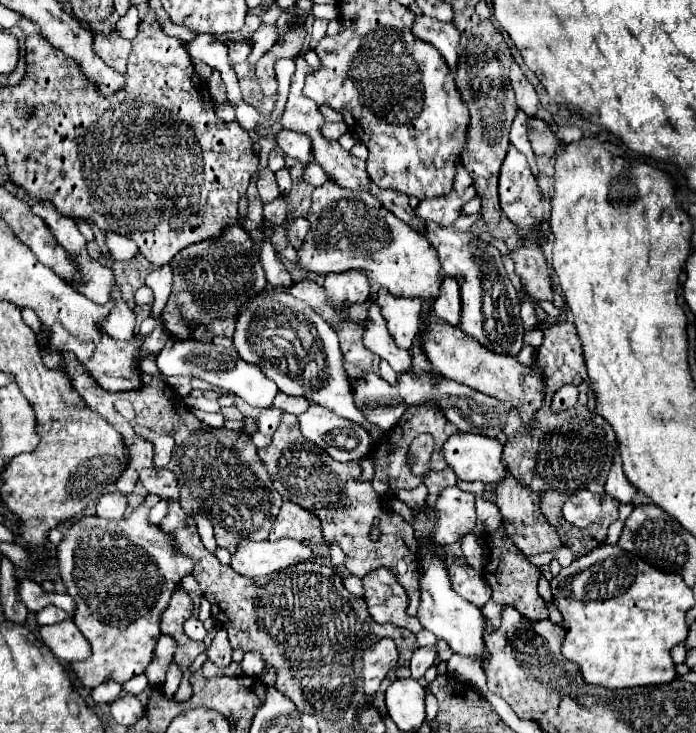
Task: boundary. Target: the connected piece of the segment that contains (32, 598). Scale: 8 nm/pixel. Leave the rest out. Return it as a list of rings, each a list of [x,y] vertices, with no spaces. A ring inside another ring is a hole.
[[[22,579],[20,587],[18,587],[18,597],[22,597],[22,601],[26,603],[26,607],[30,611],[42,611],[48,605],[60,607],[66,613],[74,613],[74,601],[70,599],[70,595],[66,593],[46,593],[38,583],[30,581],[30,579]]]

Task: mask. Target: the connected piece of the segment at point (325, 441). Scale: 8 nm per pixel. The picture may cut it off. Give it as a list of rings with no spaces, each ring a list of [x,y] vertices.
[[[310,405],[308,411],[304,411],[302,415],[298,415],[300,421],[300,431],[302,435],[312,441],[314,445],[318,445],[320,449],[324,449],[332,459],[336,461],[352,461],[352,459],[362,459],[372,451],[372,439],[368,435],[366,429],[362,429],[360,425],[336,415],[334,411],[320,407],[320,405]]]

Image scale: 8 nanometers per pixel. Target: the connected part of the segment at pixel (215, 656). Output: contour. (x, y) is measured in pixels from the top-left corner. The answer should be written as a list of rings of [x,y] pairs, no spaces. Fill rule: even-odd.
[[[218,629],[218,633],[216,633],[216,637],[212,639],[212,645],[210,645],[210,649],[206,651],[206,657],[214,663],[214,665],[218,665],[218,667],[228,667],[230,663],[232,663],[232,647],[230,647],[230,643],[228,643],[228,635],[226,635],[226,631],[224,629]]]

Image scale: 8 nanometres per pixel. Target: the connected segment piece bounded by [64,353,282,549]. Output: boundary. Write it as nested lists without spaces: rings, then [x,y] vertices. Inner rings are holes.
[[[64,353],[64,363],[74,389],[84,397],[88,407],[104,415],[110,421],[110,425],[118,429],[118,433],[126,435],[124,439],[128,443],[132,461],[116,483],[120,493],[124,495],[132,493],[134,485],[138,483],[138,471],[142,467],[154,467],[154,461],[150,459],[152,443],[140,443],[130,423],[114,409],[116,399],[126,399],[132,403],[134,421],[138,425],[146,425],[154,431],[174,435],[176,447],[172,451],[168,469],[176,475],[180,483],[180,505],[184,511],[202,513],[212,521],[218,547],[236,549],[240,539],[252,539],[252,541],[268,539],[268,531],[282,507],[282,497],[274,489],[266,467],[260,463],[256,445],[252,443],[248,433],[236,433],[230,429],[212,429],[204,425],[194,417],[194,413],[188,411],[182,397],[174,389],[170,391],[166,381],[158,377],[144,375],[146,387],[140,389],[140,393],[108,393],[88,375],[88,371],[78,363],[78,359],[72,353]]]

